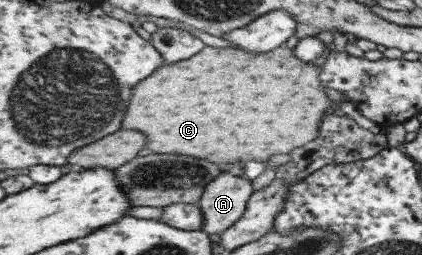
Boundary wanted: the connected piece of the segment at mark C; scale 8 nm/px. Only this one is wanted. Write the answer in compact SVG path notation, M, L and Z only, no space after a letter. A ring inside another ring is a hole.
M206 47L188 61L174 65L163 65L160 71L135 87L128 105L124 129L94 141L78 149L68 157L67 162L83 168L106 168L117 170L122 165L136 159L138 153L146 147L154 153L178 153L204 157L214 163L234 163L234 161L268 161L274 155L290 153L312 139L318 137L318 127L332 107L332 99L326 95L320 81L322 66L304 63L296 57L294 49L280 47L270 53L250 53L242 48L216 49Z

